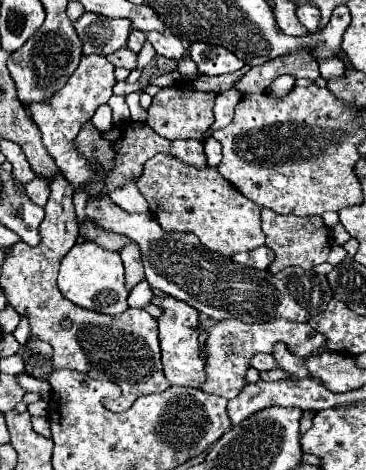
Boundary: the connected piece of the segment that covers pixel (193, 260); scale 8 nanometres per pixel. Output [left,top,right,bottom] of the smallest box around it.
[73,164,333,323]

